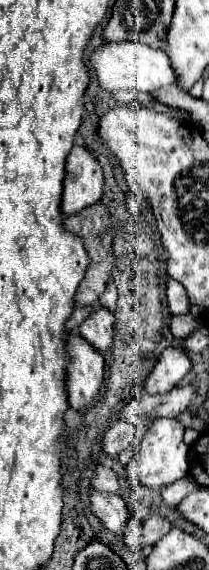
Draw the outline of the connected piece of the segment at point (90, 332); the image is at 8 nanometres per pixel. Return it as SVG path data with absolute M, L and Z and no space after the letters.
M99 306L95 312L91 312L83 324L79 326L81 336L99 352L107 350L113 342L113 324L115 324L115 316L113 312L105 310L103 306Z

